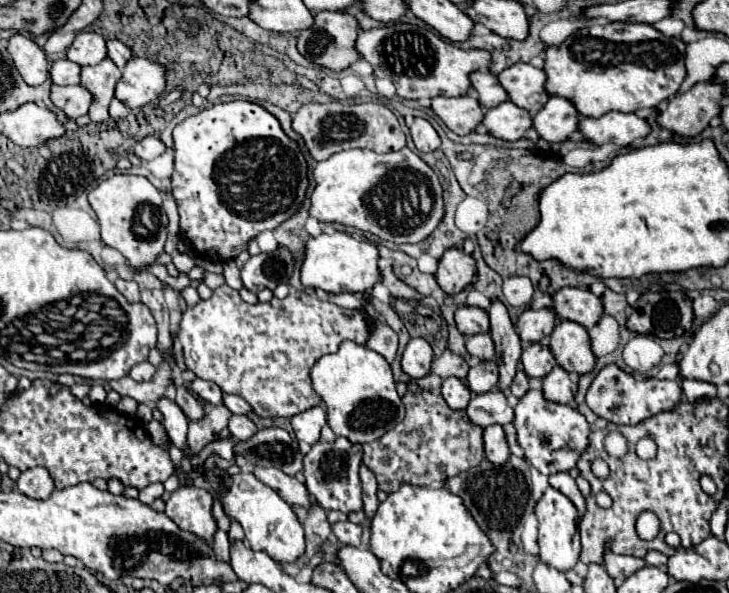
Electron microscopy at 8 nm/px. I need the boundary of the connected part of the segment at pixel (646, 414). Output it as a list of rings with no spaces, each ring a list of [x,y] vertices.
[[[615,364],[605,366],[593,380],[589,392],[587,392],[587,406],[601,418],[615,422],[615,424],[627,424],[635,426],[643,422],[645,418],[651,418],[659,412],[673,410],[681,400],[681,386],[679,382],[671,380],[659,380],[659,378],[643,378],[635,380],[631,374],[625,374]]]

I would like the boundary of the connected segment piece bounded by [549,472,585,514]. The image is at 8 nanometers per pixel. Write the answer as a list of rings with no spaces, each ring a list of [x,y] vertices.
[[[559,472],[559,474],[549,476],[549,484],[551,484],[553,488],[557,488],[559,492],[563,492],[563,494],[577,506],[579,514],[585,512],[585,498],[581,496],[581,492],[579,492],[575,480],[569,476],[569,472]]]

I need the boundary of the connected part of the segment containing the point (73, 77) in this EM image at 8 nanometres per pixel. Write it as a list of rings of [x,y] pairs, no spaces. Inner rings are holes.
[[[55,60],[51,66],[53,84],[77,84],[79,82],[79,66],[67,60]]]

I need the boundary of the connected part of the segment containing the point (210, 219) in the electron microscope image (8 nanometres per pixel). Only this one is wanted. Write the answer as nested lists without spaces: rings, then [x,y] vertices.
[[[237,100],[223,102],[185,118],[173,130],[175,170],[173,170],[173,200],[179,210],[181,236],[189,240],[199,256],[231,260],[247,242],[263,232],[275,230],[281,222],[299,210],[307,192],[307,162],[297,142],[293,142],[279,126],[279,120],[255,102]]]

